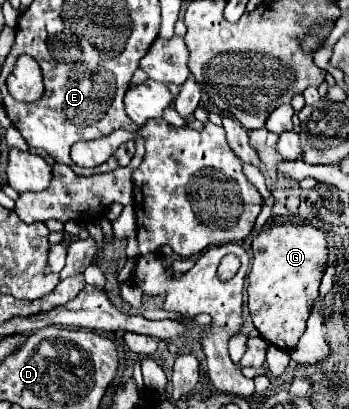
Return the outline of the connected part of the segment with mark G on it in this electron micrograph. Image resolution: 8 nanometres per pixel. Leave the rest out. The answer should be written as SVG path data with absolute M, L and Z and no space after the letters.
M312 225L264 227L252 241L252 269L248 275L248 307L260 335L280 349L294 349L306 329L306 319L318 299L326 265L326 235Z

